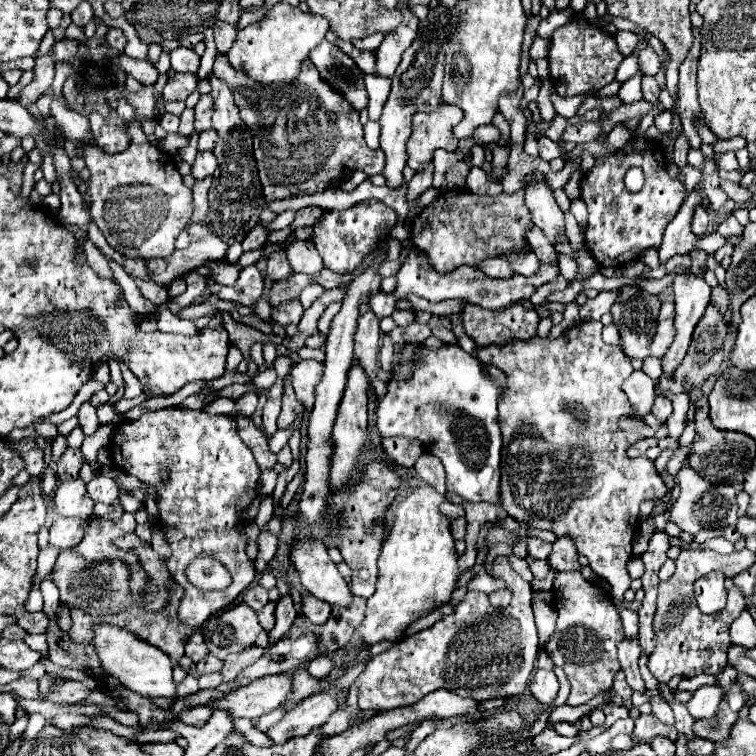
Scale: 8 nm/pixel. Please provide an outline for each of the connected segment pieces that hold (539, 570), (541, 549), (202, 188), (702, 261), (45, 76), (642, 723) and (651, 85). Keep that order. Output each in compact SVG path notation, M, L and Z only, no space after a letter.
M528 557L528 565L530 565L530 571L534 573L536 579L546 579L548 573L550 573L550 565L546 561L532 561Z
M528 537L526 549L528 549L528 555L534 557L534 559L548 559L552 543L546 543L546 541L538 539L538 537Z
M206 177L206 179L194 183L194 187L192 187L192 193L194 193L194 213L192 213L190 225L192 223L210 225L210 221L208 221L208 189L210 189L210 185L212 185L212 177Z
M690 251L688 253L690 257L692 257L692 265L690 265L690 271L694 273L694 275L704 275L704 271L706 271L706 253L704 251Z
M44 55L40 59L36 59L34 65L34 79L20 91L20 95L16 95L12 101L22 105L22 107L30 107L36 103L36 99L48 91L48 87L52 85L54 79L54 61L50 55Z
M640 715L636 719L636 727L632 733L632 739L636 739L638 743L650 743L652 737L670 737L672 741L676 741L676 731L674 727L664 725L662 721L658 721L654 715Z
M642 75L642 91L644 91L644 99L646 99L646 101L656 103L656 101L658 101L658 93L660 93L660 87L658 87L656 77L652 77L652 75Z

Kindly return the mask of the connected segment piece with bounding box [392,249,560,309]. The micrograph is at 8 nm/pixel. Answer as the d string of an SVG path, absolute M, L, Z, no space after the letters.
M412 249L406 263L400 267L400 271L396 275L398 283L396 283L394 291L392 291L392 295L396 299L402 299L406 295L418 295L418 297L424 297L424 299L434 301L434 303L444 301L444 299L462 299L462 301L468 301L472 305L482 305L484 309L502 309L508 303L516 303L520 299L532 297L532 293L542 283L554 281L554 277L559 273L558 265L540 265L540 269L538 269L538 273L534 277L514 275L508 281L492 279L486 273L482 273L478 267L460 267L454 273L440 275L440 273L432 273L432 269L428 269L428 263L424 261L424 257L420 257L420 253L416 253L416 249Z

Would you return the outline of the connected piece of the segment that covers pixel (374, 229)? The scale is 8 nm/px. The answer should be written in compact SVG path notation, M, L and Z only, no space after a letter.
M366 199L344 211L328 211L322 217L322 223L314 229L312 241L328 269L336 273L352 273L364 261L364 257L372 249L376 249L382 235L396 225L396 219L398 215L394 209L390 209L378 199Z

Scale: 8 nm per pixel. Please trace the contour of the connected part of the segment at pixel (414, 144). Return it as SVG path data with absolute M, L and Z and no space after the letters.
M440 103L432 113L416 113L412 121L412 135L408 139L408 165L416 171L424 161L432 161L434 149L442 147L446 151L456 149L456 139L452 127L460 123L462 113L458 107Z

